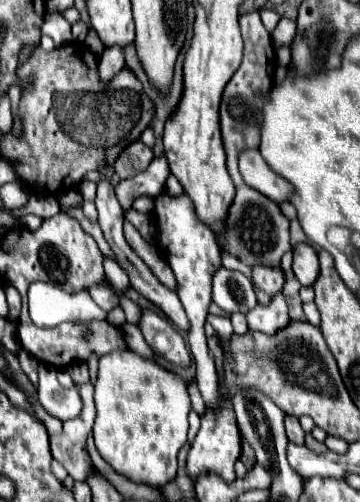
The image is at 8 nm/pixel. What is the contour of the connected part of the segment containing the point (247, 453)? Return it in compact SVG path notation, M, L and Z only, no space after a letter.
M242 441L242 451L240 451L240 461L246 465L246 469L250 471L252 469L252 465L256 465L256 453L252 453L252 447L246 443L246 441Z

